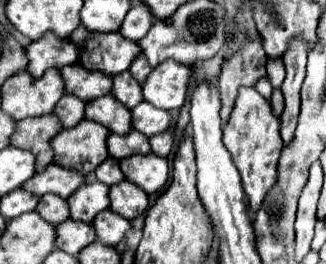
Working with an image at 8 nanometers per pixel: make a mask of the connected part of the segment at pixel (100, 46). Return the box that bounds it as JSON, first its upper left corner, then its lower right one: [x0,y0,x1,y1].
[68,27,140,75]

